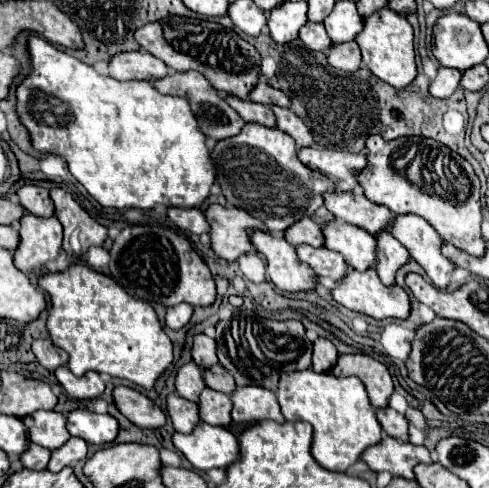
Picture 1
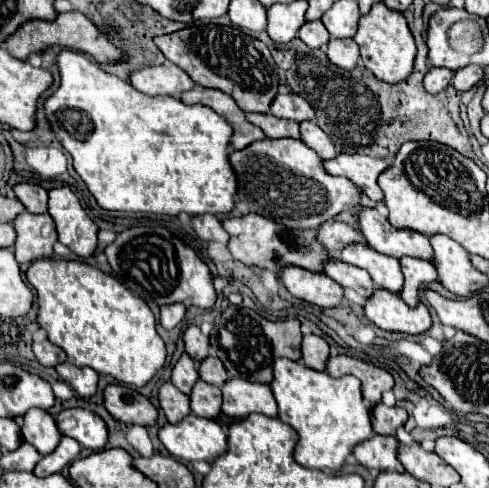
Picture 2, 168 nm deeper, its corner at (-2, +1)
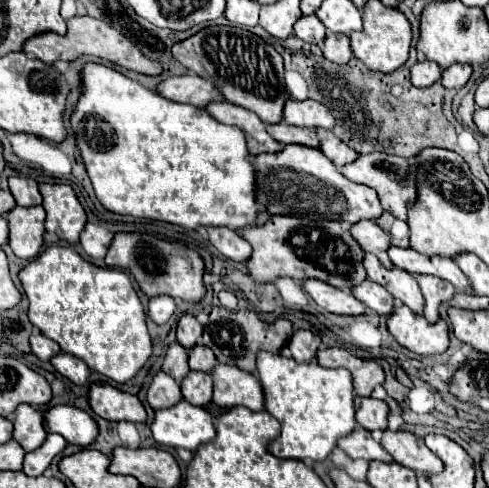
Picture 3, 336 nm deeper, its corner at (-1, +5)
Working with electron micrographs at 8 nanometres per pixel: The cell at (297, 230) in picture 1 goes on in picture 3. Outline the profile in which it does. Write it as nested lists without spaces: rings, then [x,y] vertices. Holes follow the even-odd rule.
[[[359,221],[351,225],[351,235],[359,241],[363,251],[373,253],[385,267],[393,267],[387,249],[409,247],[409,239],[395,239],[389,231],[383,231],[375,221]]]

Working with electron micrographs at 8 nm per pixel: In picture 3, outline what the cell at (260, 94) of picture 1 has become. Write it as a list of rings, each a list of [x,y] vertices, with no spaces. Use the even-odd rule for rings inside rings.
[[[289,99],[285,103],[285,111],[283,111],[283,121],[287,125],[295,125],[295,127],[325,127],[325,129],[333,129],[333,113],[317,101],[295,101]]]

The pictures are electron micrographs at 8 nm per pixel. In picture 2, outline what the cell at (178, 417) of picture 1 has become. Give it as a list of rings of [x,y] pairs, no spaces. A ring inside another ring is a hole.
[[[164,383],[158,391],[158,401],[162,397],[162,409],[170,423],[182,421],[186,415],[190,415],[190,399],[182,391],[178,391],[172,383]]]

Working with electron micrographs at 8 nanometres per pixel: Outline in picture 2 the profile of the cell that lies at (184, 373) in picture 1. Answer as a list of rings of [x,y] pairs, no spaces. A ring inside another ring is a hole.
[[[184,353],[178,363],[172,369],[172,383],[182,391],[182,393],[190,393],[190,389],[194,387],[194,383],[200,379],[198,369],[194,365],[194,361]]]

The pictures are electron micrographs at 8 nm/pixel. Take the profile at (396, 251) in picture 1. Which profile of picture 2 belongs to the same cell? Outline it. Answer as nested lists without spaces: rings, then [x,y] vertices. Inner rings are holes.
[[[410,255],[400,261],[400,267],[404,275],[400,297],[404,303],[410,303],[410,307],[414,307],[418,303],[418,289],[426,287],[430,281],[438,281],[436,271],[432,263],[426,263],[426,259],[410,259]]]

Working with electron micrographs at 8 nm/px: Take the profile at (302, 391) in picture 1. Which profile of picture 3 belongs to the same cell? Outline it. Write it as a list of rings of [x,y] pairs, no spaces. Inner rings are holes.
[[[285,353],[257,355],[257,377],[265,395],[265,411],[281,423],[281,435],[269,443],[269,453],[281,459],[323,461],[337,439],[355,429],[353,379],[343,367],[325,369],[319,363],[297,363]]]

